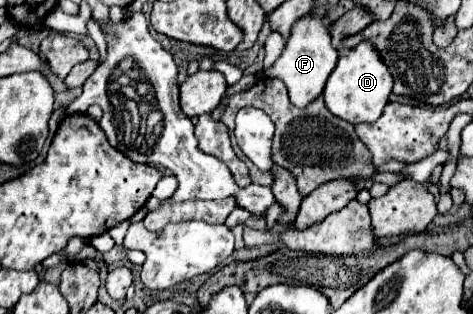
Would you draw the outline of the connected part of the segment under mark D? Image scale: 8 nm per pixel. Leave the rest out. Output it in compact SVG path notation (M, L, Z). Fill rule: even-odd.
M358 45L352 49L348 55L342 55L338 59L334 71L328 77L326 87L324 87L324 103L328 111L352 125L358 123L374 123L382 115L384 105L388 103L388 97L392 93L392 77L386 65L382 65L382 59L378 53L374 53L372 45Z

